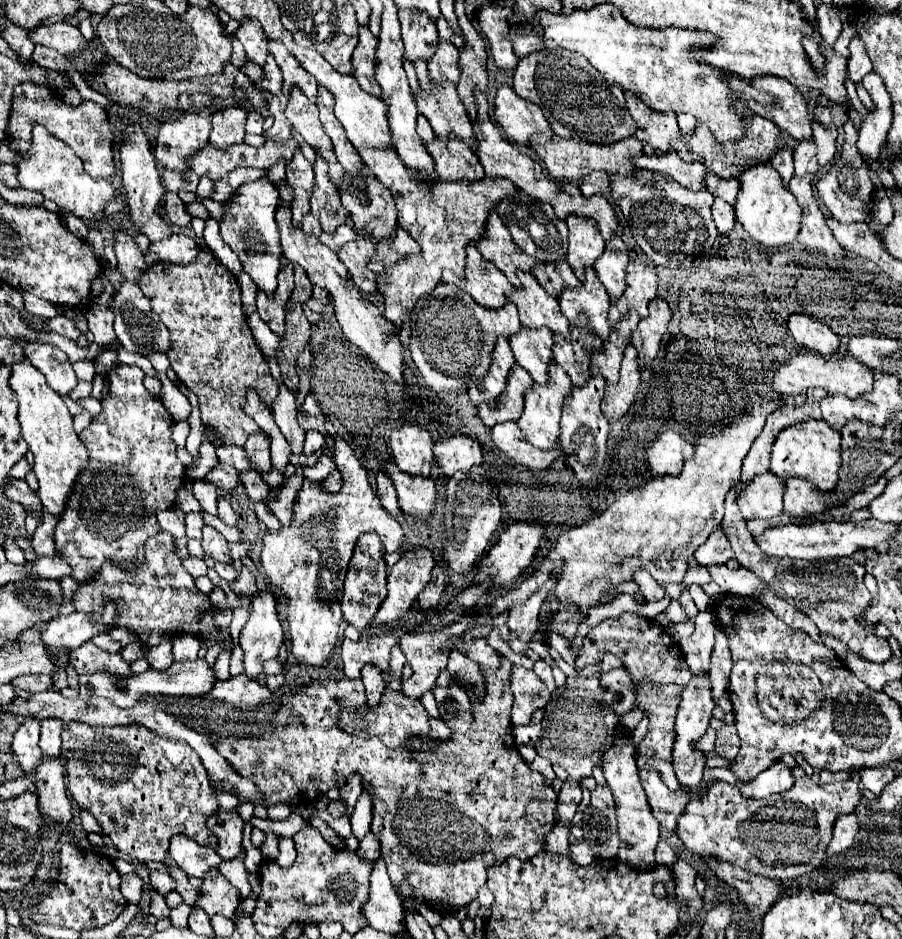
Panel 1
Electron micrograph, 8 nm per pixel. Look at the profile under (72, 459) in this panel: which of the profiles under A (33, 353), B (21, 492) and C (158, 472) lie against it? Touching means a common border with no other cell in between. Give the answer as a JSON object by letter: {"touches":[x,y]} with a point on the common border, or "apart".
{"A":{"touches":[44,376]},"B":{"touches":[39,501]},"C":{"touches":[78,473]}}

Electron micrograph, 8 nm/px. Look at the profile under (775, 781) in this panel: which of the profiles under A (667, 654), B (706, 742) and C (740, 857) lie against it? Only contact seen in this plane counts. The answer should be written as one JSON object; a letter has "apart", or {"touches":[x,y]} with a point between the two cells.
{"A":"apart","B":"apart","C":{"touches":[768,795]}}

